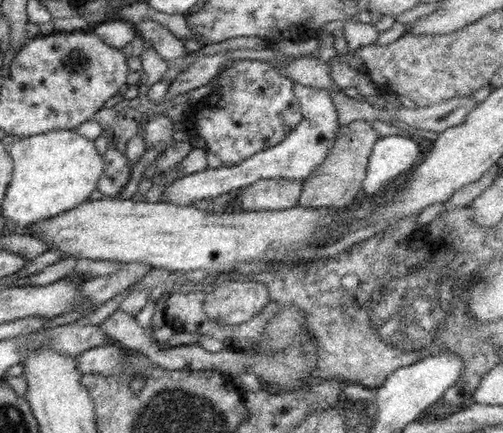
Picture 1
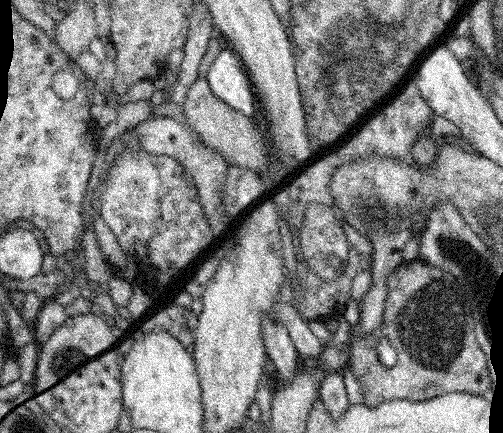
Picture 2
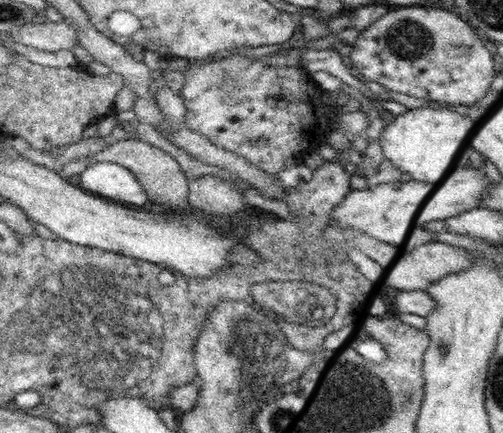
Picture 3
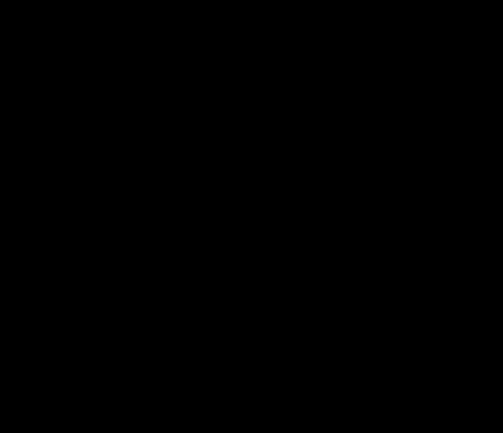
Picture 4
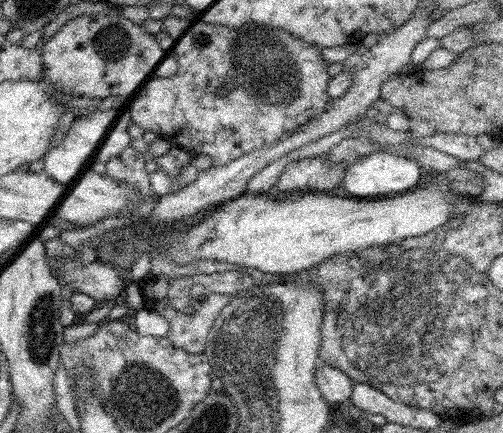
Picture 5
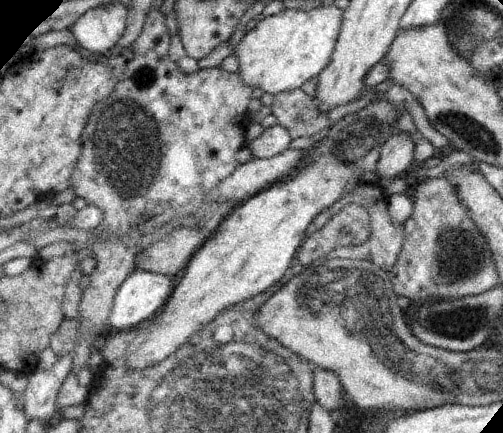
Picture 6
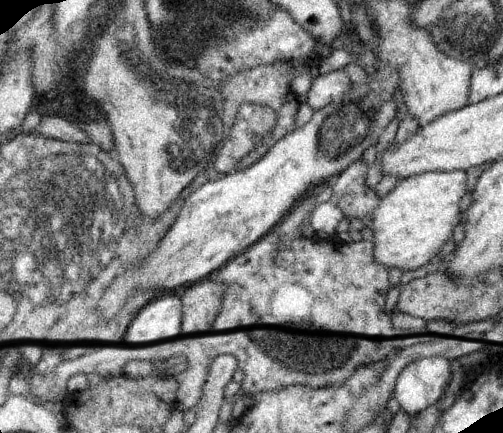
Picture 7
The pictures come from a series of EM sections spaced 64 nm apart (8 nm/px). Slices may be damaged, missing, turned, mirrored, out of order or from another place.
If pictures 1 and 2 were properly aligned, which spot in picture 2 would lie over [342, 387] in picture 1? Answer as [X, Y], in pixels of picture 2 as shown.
[428, 152]

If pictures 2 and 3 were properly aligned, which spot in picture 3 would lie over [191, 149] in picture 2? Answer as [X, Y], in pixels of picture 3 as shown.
[182, 149]

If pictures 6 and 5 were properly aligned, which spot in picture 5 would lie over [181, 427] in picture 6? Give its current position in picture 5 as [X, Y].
[455, 289]

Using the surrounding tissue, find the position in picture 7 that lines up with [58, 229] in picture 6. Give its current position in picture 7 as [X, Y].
[212, 393]

